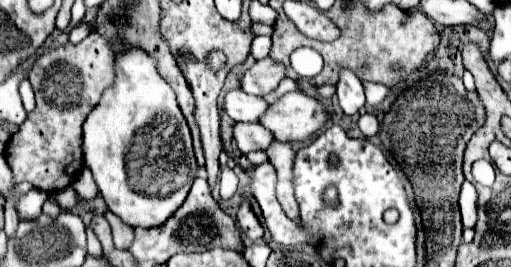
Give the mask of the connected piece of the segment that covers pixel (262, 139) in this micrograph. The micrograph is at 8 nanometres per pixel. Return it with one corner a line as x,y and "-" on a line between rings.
234,123
232,135
234,135
234,139
238,143
238,149
242,153
266,149
274,141
272,133
268,133
268,129
264,129
260,123
248,123
248,125

